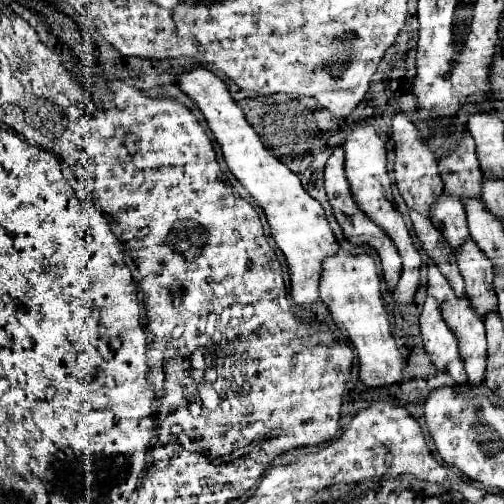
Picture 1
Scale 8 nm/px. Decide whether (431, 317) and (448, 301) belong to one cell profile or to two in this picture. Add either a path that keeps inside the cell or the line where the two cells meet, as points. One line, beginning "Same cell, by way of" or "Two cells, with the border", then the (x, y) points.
Two cells, with the border (429, 296), (438, 300), (439, 307), (442, 309), (443, 319), (453, 330), (457, 338), (459, 355), (464, 363), (467, 382)

